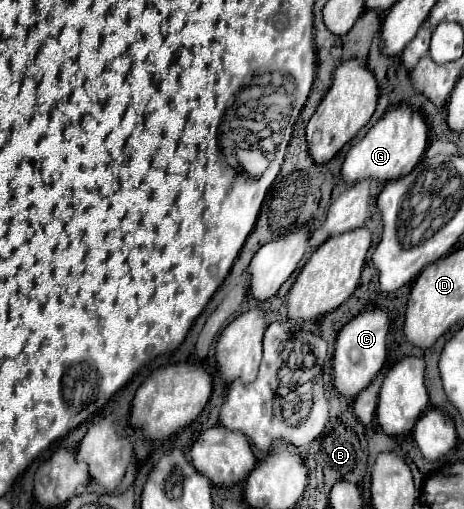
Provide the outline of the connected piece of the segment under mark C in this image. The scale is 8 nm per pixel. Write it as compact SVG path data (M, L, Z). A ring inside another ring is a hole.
M369 309L353 317L337 335L335 355L333 355L333 383L337 391L353 399L363 391L381 371L387 359L387 333L389 333L389 311L387 309Z

